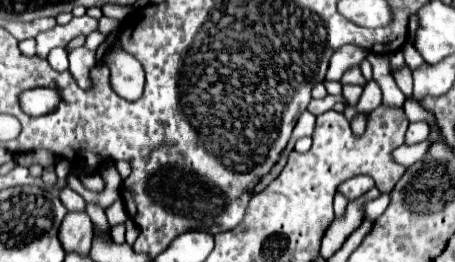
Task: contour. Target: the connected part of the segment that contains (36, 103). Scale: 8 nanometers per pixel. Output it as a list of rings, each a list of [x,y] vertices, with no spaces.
[[[36,88],[20,94],[20,106],[26,114],[40,116],[44,110],[56,110],[60,96],[52,88]]]

